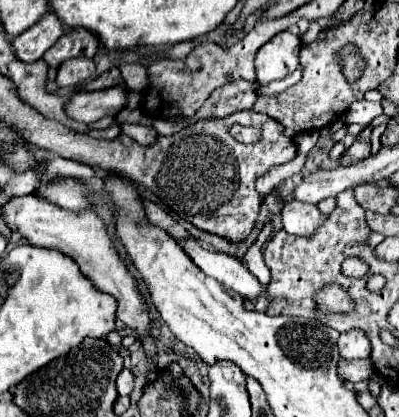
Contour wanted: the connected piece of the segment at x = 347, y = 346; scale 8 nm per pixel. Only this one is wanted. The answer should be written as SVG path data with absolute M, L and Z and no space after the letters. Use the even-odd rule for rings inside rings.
M352 329L352 331L346 331L340 335L338 349L344 359L362 359L362 357L370 357L372 343L370 343L368 335L364 335L364 331Z

